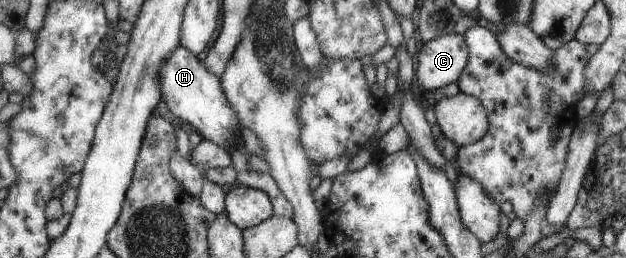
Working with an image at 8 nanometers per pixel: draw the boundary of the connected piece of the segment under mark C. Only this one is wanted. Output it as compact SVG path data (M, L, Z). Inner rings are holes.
M444 34L418 52L417 77L427 91L455 84L468 66L469 44L463 34Z

